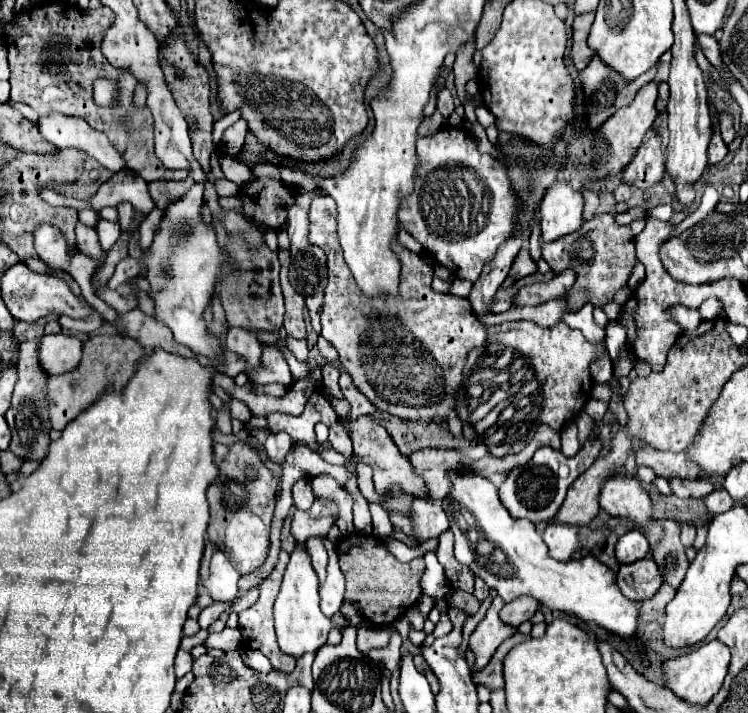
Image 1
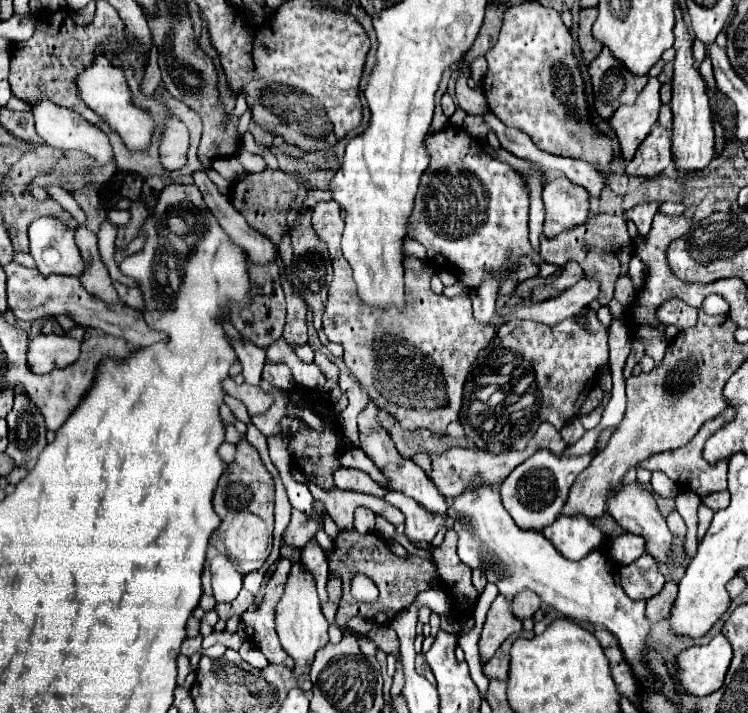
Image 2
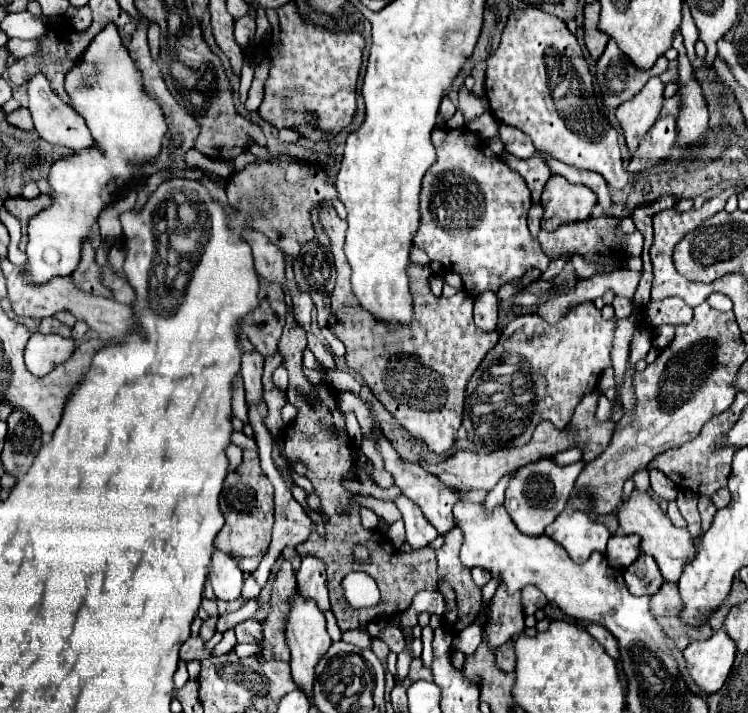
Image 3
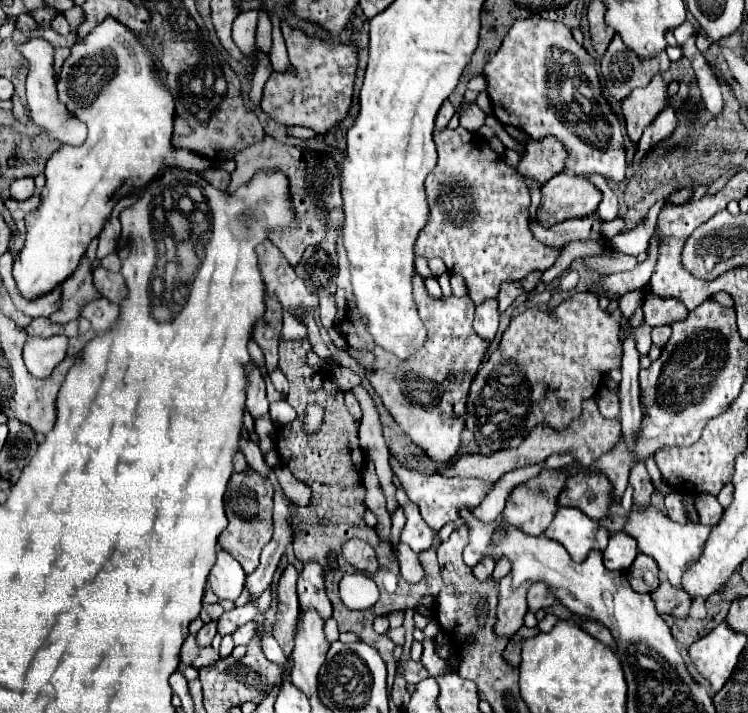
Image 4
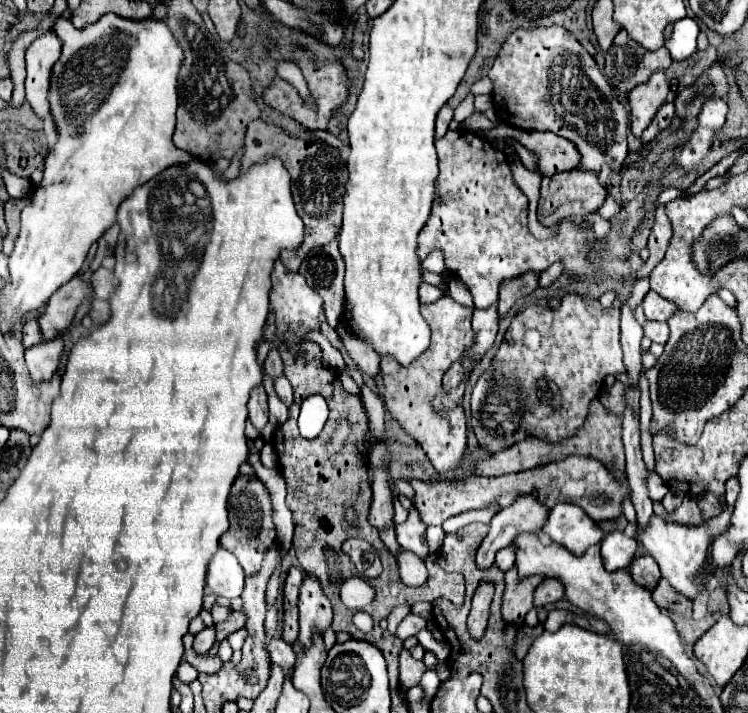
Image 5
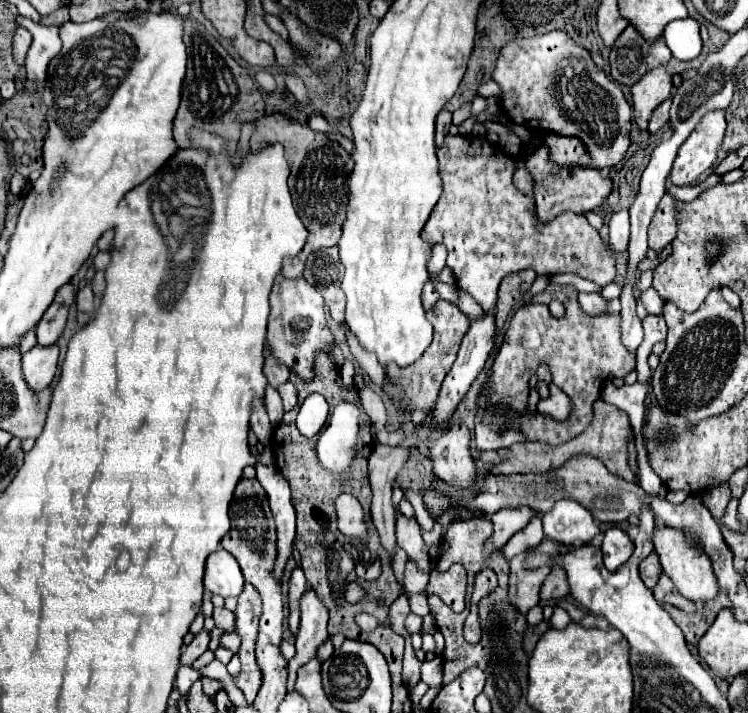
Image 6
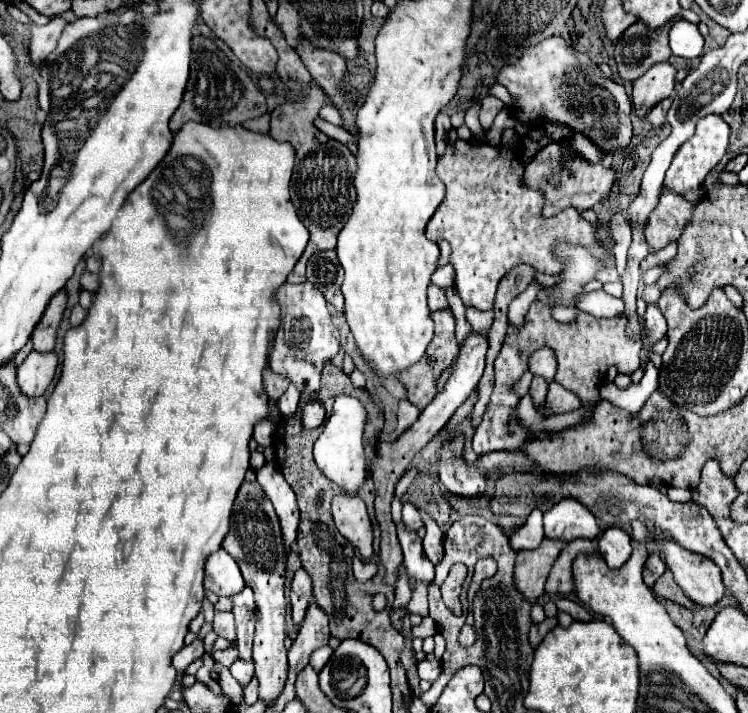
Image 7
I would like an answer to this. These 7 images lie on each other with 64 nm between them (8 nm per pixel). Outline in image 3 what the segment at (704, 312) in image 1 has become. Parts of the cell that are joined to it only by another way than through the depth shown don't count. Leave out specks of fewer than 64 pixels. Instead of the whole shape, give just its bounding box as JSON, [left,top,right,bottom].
[706,293,732,312]

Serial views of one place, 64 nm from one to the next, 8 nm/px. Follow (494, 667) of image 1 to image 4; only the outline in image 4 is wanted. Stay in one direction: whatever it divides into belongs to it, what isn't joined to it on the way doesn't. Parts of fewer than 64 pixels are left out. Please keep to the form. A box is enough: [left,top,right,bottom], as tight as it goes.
[504,626,538,666]

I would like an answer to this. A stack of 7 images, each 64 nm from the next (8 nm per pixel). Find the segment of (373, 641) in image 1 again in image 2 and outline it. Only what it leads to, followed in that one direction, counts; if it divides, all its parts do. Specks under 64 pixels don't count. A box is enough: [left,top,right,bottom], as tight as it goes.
[368,626,400,654]

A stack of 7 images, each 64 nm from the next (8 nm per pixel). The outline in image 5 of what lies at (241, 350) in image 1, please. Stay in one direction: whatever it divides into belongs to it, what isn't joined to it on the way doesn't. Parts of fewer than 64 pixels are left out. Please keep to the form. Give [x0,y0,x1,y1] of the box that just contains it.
[248,388,268,432]

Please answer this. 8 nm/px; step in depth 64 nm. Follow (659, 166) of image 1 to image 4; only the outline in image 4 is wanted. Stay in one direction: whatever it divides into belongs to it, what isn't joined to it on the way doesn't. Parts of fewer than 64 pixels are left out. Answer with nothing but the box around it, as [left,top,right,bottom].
[634,106,676,162]

